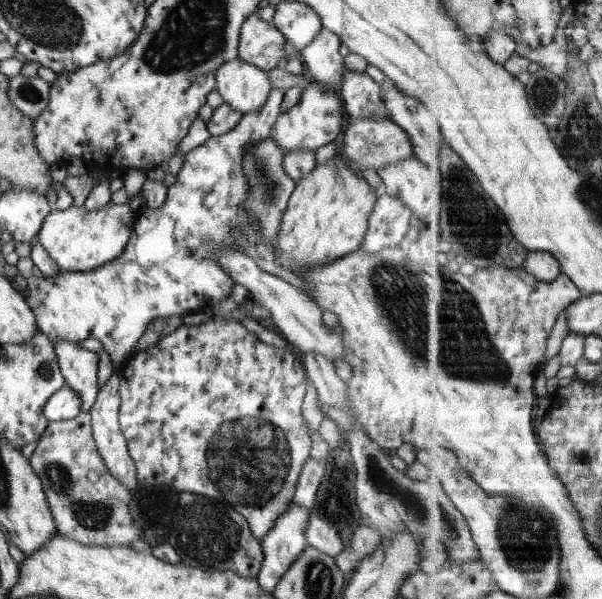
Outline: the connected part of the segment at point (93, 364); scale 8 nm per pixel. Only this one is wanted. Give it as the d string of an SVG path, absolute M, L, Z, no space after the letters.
M60 340L54 345L55 354L65 384L81 395L81 411L91 410L99 393L99 355L78 343Z

